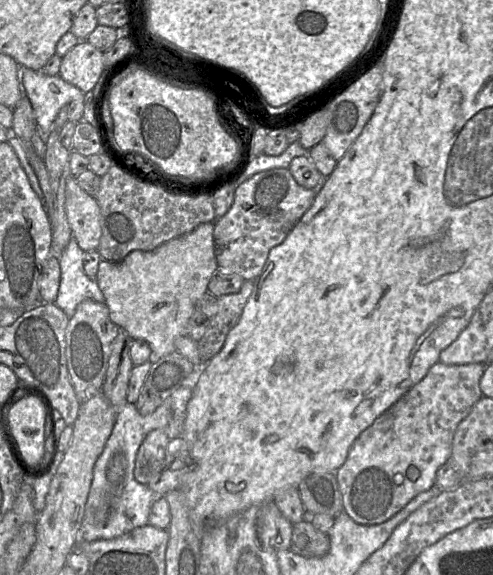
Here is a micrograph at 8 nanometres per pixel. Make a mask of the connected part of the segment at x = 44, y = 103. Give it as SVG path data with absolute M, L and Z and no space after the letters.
M26 67L21 69L21 79L25 95L34 111L37 131L46 143L59 110L75 99L86 101L86 94L59 75L48 76L42 71Z

